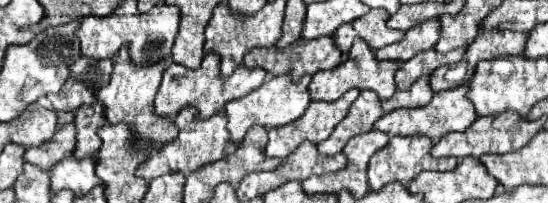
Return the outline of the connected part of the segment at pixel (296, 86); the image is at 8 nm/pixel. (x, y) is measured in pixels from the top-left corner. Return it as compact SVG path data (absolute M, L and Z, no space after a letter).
M268 77L264 81L264 85L260 85L258 89L254 89L252 93L248 93L246 97L240 97L240 99L234 99L226 105L224 113L228 117L228 133L230 133L230 139L234 143L240 143L246 135L246 131L254 125L262 125L266 129L272 129L272 127L282 127L286 123L292 123L296 121L304 111L306 107L310 105L310 95L308 95L308 83L310 83L310 77L302 77L298 83L290 81L288 77Z

